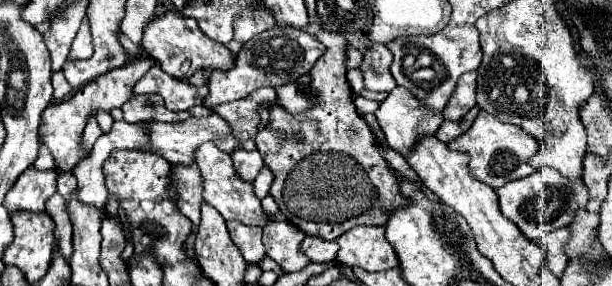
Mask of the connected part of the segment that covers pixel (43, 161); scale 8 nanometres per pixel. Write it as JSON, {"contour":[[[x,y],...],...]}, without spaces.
{"contour":[[[39,141],[39,155],[35,159],[35,165],[37,165],[37,169],[53,169],[55,167],[55,161],[53,161],[51,151],[45,149],[41,141]]]}

